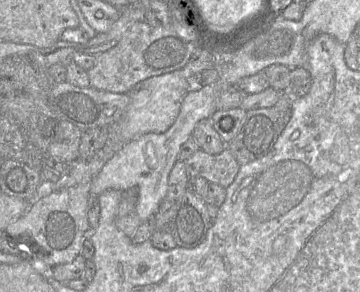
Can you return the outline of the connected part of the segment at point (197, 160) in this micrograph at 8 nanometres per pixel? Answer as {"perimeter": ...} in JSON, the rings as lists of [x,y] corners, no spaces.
{"perimeter":[[[228,147],[217,155],[208,154],[199,148],[184,162],[189,178],[202,177],[224,188],[234,181],[240,169],[240,164]]]}

